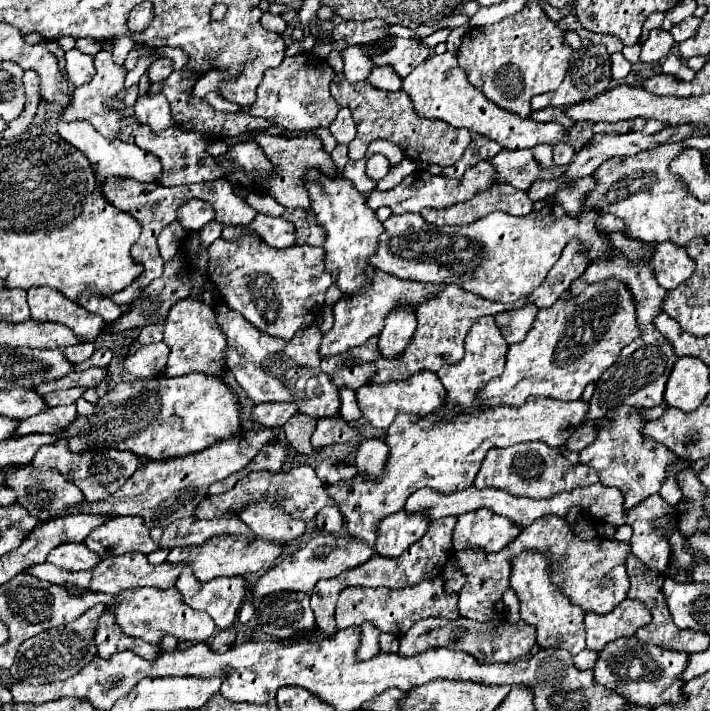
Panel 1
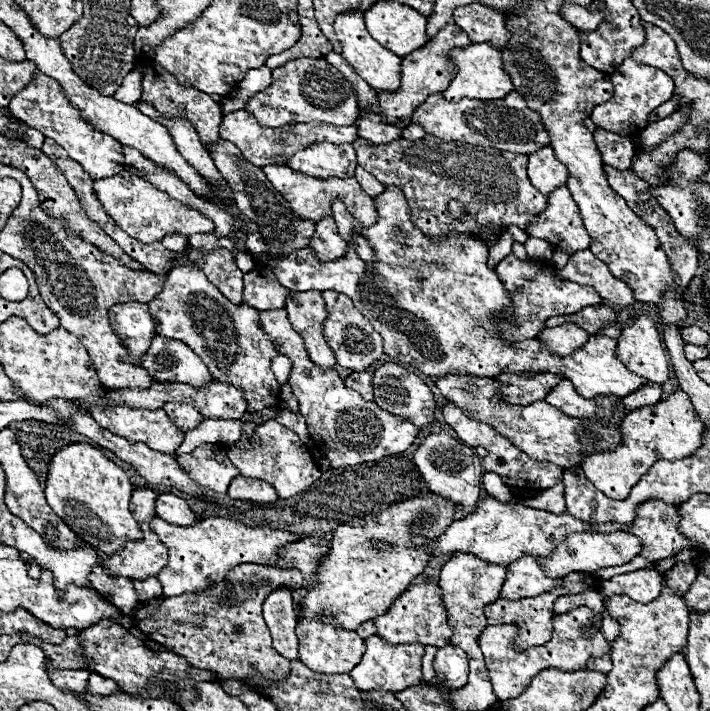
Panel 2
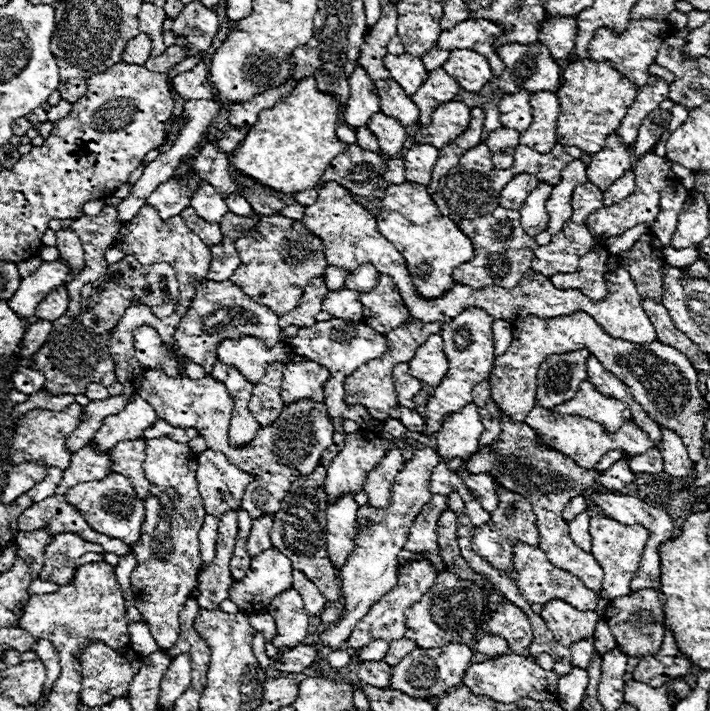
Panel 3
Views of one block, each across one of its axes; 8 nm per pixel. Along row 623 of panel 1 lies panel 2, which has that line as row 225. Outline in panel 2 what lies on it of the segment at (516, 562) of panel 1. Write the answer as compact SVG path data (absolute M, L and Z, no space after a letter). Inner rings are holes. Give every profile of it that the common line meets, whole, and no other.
M566 186L548 194L548 206L526 228L528 236L546 240L556 250L574 254L590 248L588 232L582 224L580 212Z

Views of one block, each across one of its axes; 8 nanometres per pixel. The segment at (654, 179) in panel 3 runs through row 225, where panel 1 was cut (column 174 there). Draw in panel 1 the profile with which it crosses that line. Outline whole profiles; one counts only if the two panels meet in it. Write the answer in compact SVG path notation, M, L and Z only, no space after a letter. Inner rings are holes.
M134 588L134 590L122 590L114 596L114 604L108 608L116 616L116 622L120 630L126 636L150 642L150 644L162 644L162 638L172 634L178 640L178 650L184 642L206 642L206 636L212 636L214 622L206 612L196 612L190 606L186 606L178 594L176 588L168 590L154 590L154 588Z

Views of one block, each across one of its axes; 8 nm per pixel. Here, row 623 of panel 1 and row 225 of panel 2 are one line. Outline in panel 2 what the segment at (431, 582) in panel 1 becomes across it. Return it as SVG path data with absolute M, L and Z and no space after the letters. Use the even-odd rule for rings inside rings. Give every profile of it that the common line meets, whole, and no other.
M386 186L386 190L374 198L374 206L378 210L378 222L370 228L362 228L346 206L342 206L342 200L332 202L332 218L348 244L348 252L340 260L318 262L308 247L290 256L268 260L258 232L246 236L246 248L258 264L268 266L280 284L290 290L334 290L350 296L356 308L382 334L384 352L418 368L430 380L438 380L446 374L494 378L502 372L552 372L564 374L584 398L610 394L624 398L648 384L648 380L636 376L618 360L616 340L602 334L592 334L580 350L564 358L550 354L536 338L520 344L498 340L500 336L496 334L492 318L500 310L506 312L508 308L510 312L510 294L488 266L488 246L466 234L450 232L438 238L422 234L410 220L410 208L398 186ZM354 234L366 238L374 248L374 264L366 264L354 252Z

